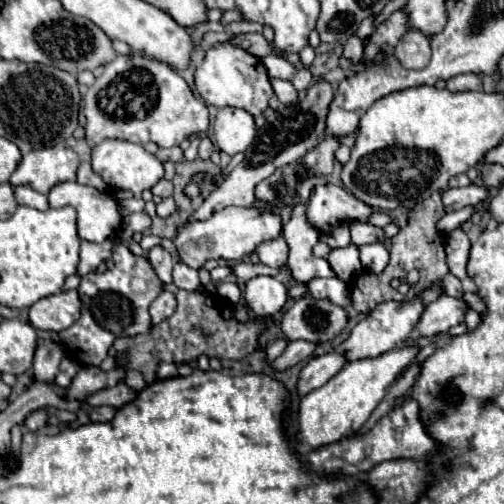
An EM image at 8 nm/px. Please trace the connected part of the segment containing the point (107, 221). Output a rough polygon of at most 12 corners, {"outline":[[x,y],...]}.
{"outline":[[59,183],[49,205],[77,209],[79,237],[103,243],[121,229],[119,205],[95,187]]}

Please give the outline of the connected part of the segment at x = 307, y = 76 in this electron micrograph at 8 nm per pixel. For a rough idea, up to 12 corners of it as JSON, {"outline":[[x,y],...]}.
{"outline":[[309,69],[297,71],[293,85],[297,91],[303,91],[311,85]]}

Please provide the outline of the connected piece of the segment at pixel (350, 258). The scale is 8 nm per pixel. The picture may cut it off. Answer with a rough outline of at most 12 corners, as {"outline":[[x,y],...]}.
{"outline":[[355,245],[333,249],[327,261],[349,283],[363,271]]}

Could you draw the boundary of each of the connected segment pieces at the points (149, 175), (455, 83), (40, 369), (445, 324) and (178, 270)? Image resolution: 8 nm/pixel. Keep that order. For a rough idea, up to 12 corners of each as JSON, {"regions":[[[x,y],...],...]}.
{"regions":[[[105,139],[93,171],[137,197],[163,179],[163,163],[141,145]],[[467,73],[447,81],[449,91],[483,91],[481,77]],[[39,341],[33,361],[35,381],[51,383],[59,373],[63,349]],[[443,295],[425,307],[421,335],[447,333],[469,307]],[[173,265],[173,283],[185,291],[201,287],[197,271]]]}

